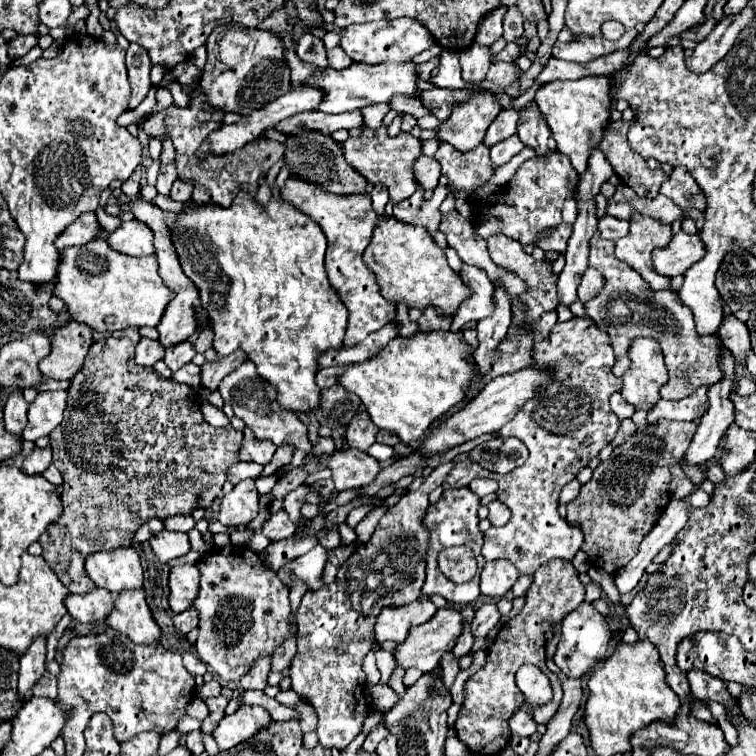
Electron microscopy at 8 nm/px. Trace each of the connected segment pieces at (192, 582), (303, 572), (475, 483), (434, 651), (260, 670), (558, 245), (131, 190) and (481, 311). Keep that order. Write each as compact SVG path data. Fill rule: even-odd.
M182 564L170 568L170 608L178 614L192 606L196 592L200 590L200 570L194 564Z
M318 544L314 550L306 552L304 556L284 564L278 572L288 572L290 576L288 578L280 576L280 580L284 580L284 584L288 586L292 582L292 576L296 576L296 580L304 580L304 584L308 584L308 590L320 590L324 586L320 576L324 572L324 564L328 562L330 552L332 550Z
M476 478L472 480L472 484L469 484L470 490L474 490L480 498L486 496L486 494L494 494L496 492L496 480L490 480L490 478Z
M456 608L438 610L432 620L412 628L408 638L394 652L396 662L402 668L418 668L430 672L438 666L440 656L448 652L464 630L464 616Z
M260 658L248 670L248 674L240 680L240 686L244 690L264 690L268 686L268 682L266 682L268 672L270 672L270 658Z
M562 222L558 228L554 228L552 232L544 234L544 236L536 242L536 246L540 246L542 250L556 250L556 252L564 252L566 242L568 242L568 238L570 238L570 232L572 232L572 226L570 226L570 224L566 224L566 222Z
M138 166L132 176L122 184L122 192L128 196L128 198L134 198L138 192L140 192L140 174L142 174L142 166Z
M464 264L460 276L472 294L468 300L464 300L464 304L460 304L460 308L452 320L452 328L450 328L452 332L458 332L470 320L492 316L492 312L496 310L496 304L492 300L494 284L488 280L488 276L480 268Z

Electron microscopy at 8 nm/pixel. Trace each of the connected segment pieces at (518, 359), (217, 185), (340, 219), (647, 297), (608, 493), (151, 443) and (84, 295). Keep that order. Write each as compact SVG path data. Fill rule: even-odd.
M496 234L488 238L488 250L490 250L490 258L502 266L502 268L510 268L514 270L528 286L528 290L516 298L512 298L512 326L510 326L510 336L500 344L500 358L494 360L492 370L484 376L484 382L494 380L496 376L508 374L508 372L516 372L520 368L530 366L532 360L532 346L534 346L534 322L540 320L540 316L544 312L556 310L558 306L558 298L556 298L556 280L558 274L552 272L552 262L548 260L534 260L532 254L526 254L522 250L522 244L518 240L512 240L504 234Z
M190 60L176 64L176 68L172 68L170 72L174 74L176 82L190 88L190 94L188 94L190 104L186 108L172 104L160 112L154 112L144 120L142 128L152 138L158 138L158 140L170 138L174 142L178 178L194 184L192 202L196 206L216 204L216 206L228 208L228 206L232 206L238 192L246 192L250 196L256 196L258 186L260 186L258 182L282 158L285 147L280 142L272 142L272 140L266 140L264 136L260 136L260 138L252 140L252 144L246 144L244 148L240 148L240 152L230 152L228 156L206 156L206 160L196 160L196 148L200 148L200 144L204 144L204 140L208 138L210 132L224 126L222 124L224 112L214 112L216 108L208 108L208 100L204 100L204 92L200 92L202 70L196 68Z
M288 178L286 188L282 190L282 200L286 204L294 206L296 210L304 212L306 216L310 216L322 228L322 232L328 238L326 272L328 272L332 288L338 292L340 300L348 308L348 328L346 328L344 346L356 346L370 332L376 332L384 324L392 322L396 316L396 304L384 300L374 274L362 262L362 252L372 238L374 224L378 222L378 216L372 210L370 194L338 196L338 194L324 192L318 186L304 184L302 180Z
M594 236L590 240L590 266L602 272L606 278L606 286L602 292L586 302L588 316L602 328L608 330L610 342L614 348L614 354L618 358L628 356L628 344L634 338L654 338L662 346L662 352L666 356L666 366L670 380L660 390L664 400L680 400L690 396L700 386L710 386L722 378L722 372L718 368L718 338L712 336L700 336L696 332L694 316L690 308L686 308L676 296L664 290L664 294L654 292L648 288L648 282L634 270L628 268L628 264L620 262L614 256L614 242L604 240L600 236Z
M658 420L654 426L646 428L644 432L636 432L628 442L614 448L612 458L602 462L588 484L582 486L578 498L568 504L568 524L580 526L584 532L584 544L582 550L588 554L590 564L594 568L606 570L608 574L616 574L624 564L628 564L642 542L642 538L652 530L658 516L670 502L670 466L684 462L684 452L688 450L688 444L692 442L692 436L696 432L696 422L670 422L670 420Z
M104 336L92 344L82 370L72 378L68 388L64 420L50 434L54 466L64 478L64 512L38 540L42 546L42 558L72 594L86 594L96 588L84 572L84 560L88 554L130 546L140 524L150 518L164 520L168 516L192 514L196 508L212 506L226 482L226 470L240 460L242 432L228 426L226 446L212 446L216 440L222 444L220 432L222 430L216 430L204 420L200 402L190 386L178 384L172 378L162 378L152 368L134 362L132 340Z
M96 238L80 248L66 248L60 258L56 280L58 284L54 286L52 294L66 302L72 320L88 324L96 332L114 332L114 330L128 328L128 326L138 326L138 328L158 326L168 302L172 300L172 292L164 286L158 274L158 264L154 256L134 258L134 256L120 254L112 250L104 238Z

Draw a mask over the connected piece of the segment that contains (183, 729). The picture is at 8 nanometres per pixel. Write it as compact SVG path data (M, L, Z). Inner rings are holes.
M184 715L179 720L176 731L177 729L181 735L187 734L190 731L201 730L201 721L193 719L188 715Z

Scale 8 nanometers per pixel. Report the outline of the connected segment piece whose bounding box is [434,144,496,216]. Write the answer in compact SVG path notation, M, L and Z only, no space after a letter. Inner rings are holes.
M440 144L434 158L440 162L442 174L450 180L448 196L440 206L442 216L456 210L458 192L466 192L468 196L472 196L478 188L486 186L496 172L496 166L490 160L488 146L478 146L470 152L460 152L450 144Z

